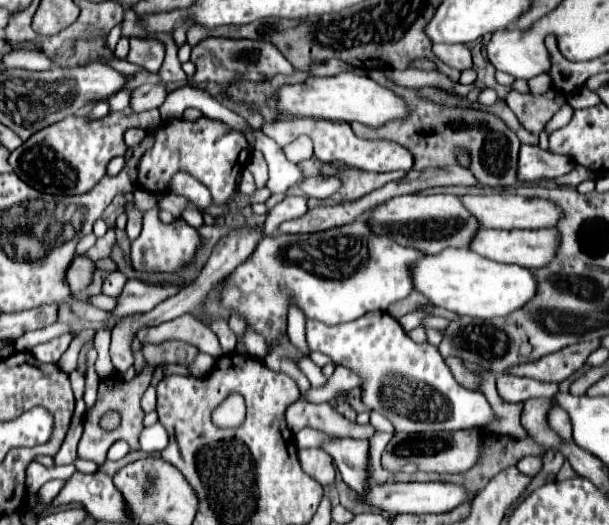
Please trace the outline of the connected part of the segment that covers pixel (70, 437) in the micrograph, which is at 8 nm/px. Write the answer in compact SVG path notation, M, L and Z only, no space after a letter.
M73 417L71 425L69 425L69 431L65 435L65 441L59 449L59 453L55 455L55 465L67 465L67 463L73 463L75 457L77 457L77 443L79 443L79 437L81 437L81 427L83 427L83 419L81 417Z

